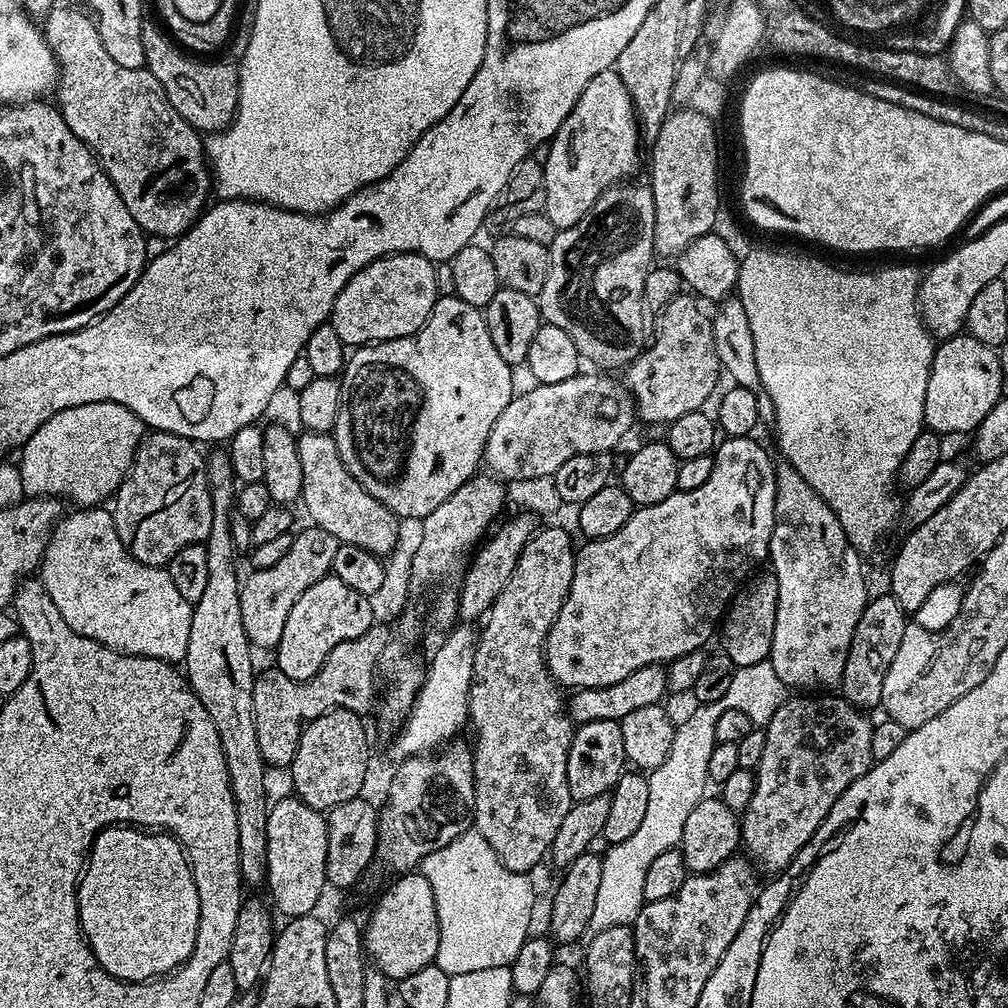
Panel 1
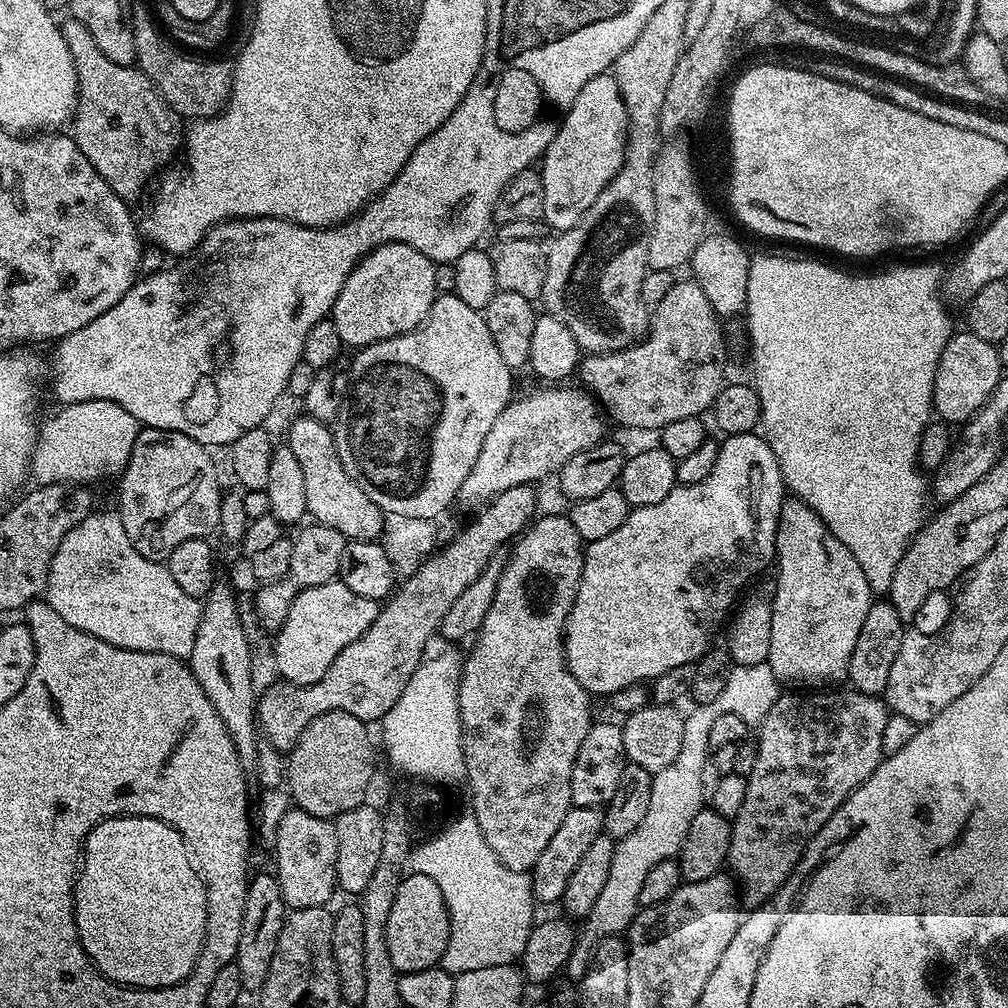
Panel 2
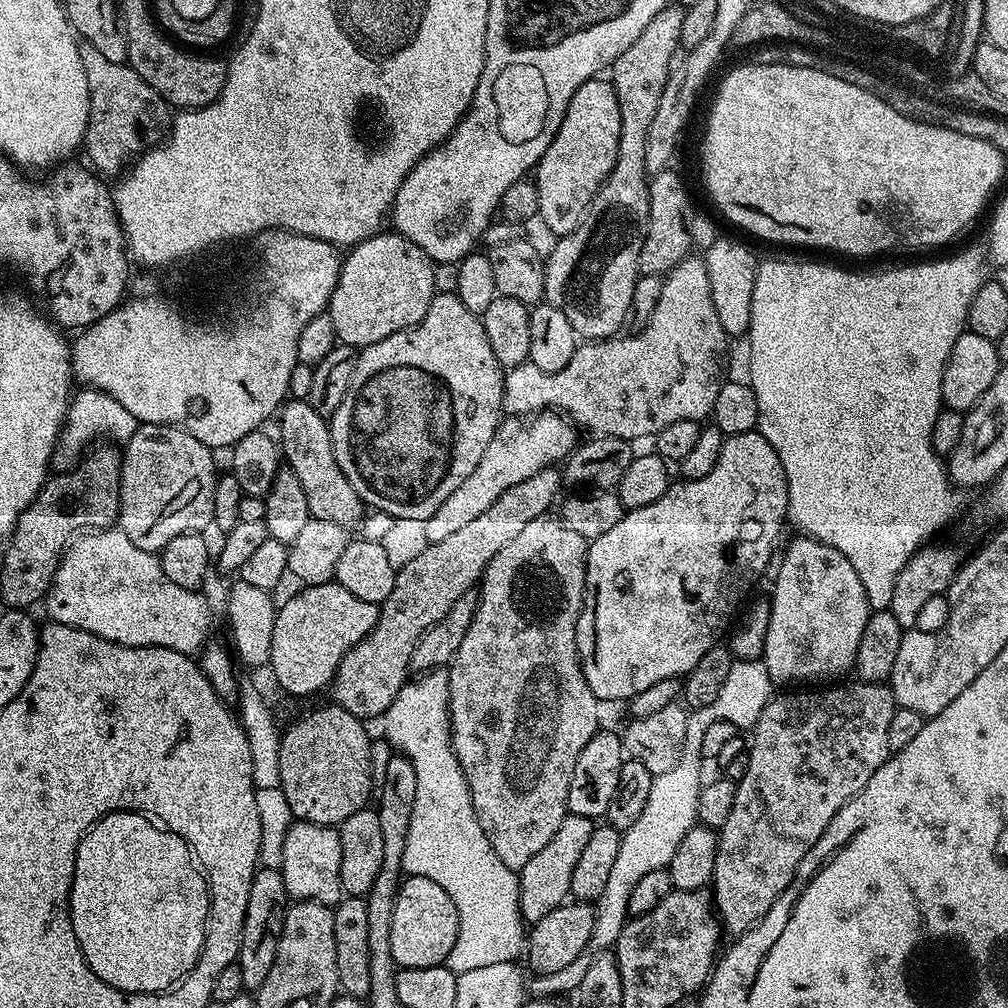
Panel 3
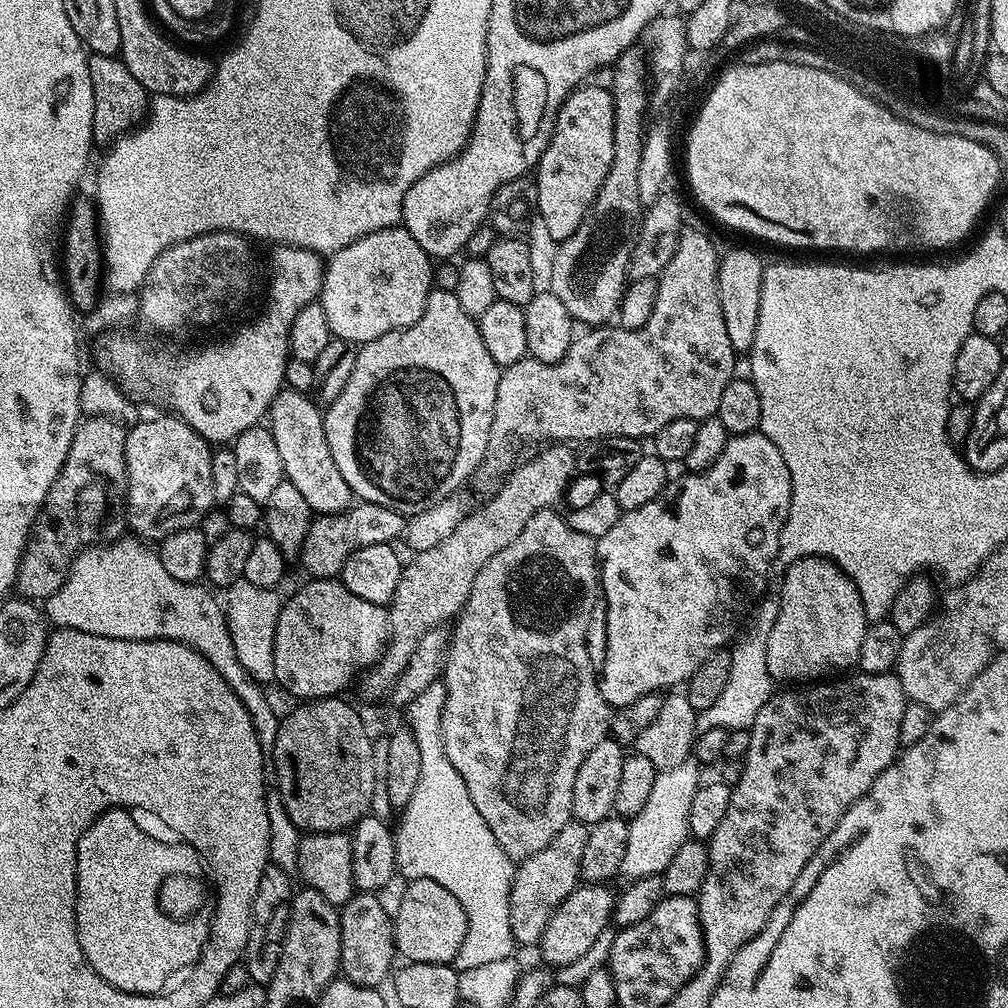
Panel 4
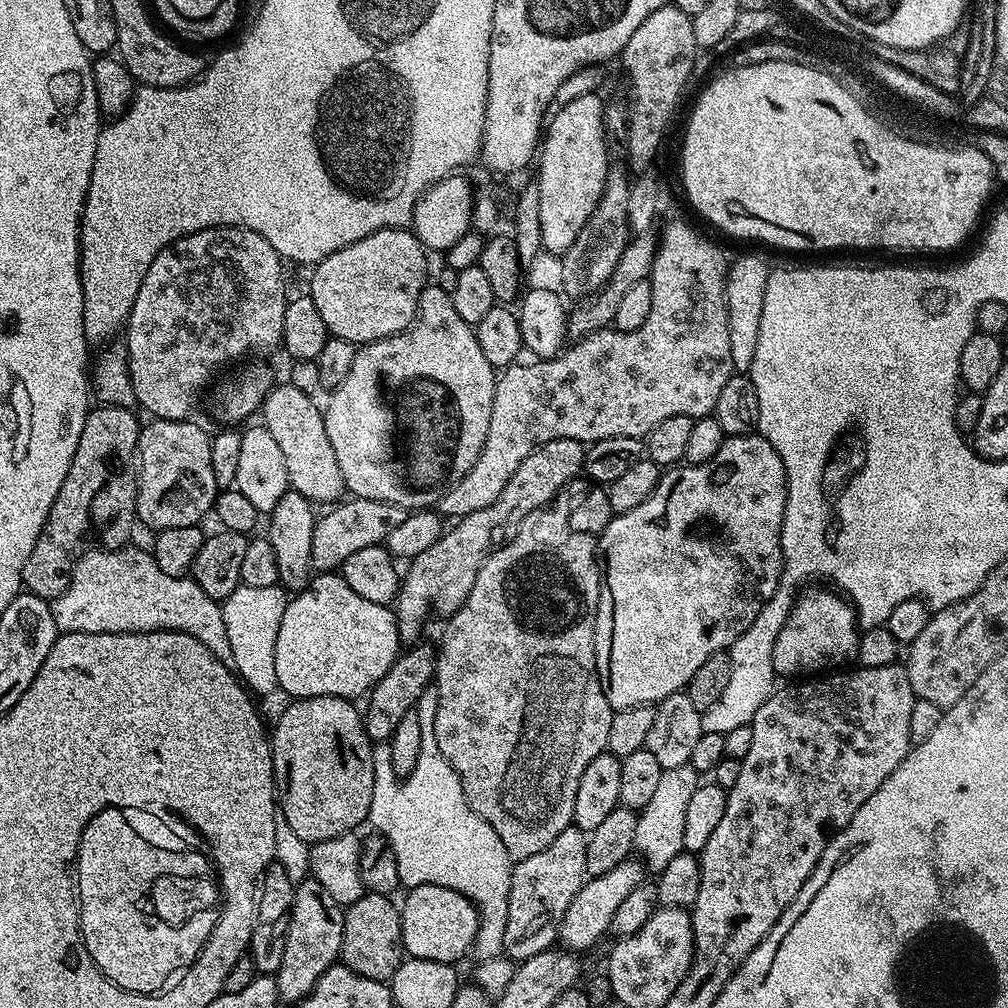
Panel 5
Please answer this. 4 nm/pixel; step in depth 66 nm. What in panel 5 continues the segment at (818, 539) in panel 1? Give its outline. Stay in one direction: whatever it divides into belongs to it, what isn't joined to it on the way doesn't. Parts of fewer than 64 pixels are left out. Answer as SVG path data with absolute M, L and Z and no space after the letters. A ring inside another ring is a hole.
M828 586L805 587L797 595L774 642L772 665L777 677L804 678L809 674L824 674L847 665L844 663L855 657L860 633L856 610L841 593Z

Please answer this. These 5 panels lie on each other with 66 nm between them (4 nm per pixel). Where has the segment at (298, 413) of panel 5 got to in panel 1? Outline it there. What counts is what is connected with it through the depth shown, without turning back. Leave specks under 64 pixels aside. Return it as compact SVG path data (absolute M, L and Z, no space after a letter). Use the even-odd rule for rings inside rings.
M304 430L299 433L296 445L298 458L302 458L302 505L308 511L308 520L332 534L339 543L362 546L362 550L387 557L398 540L399 519L346 470L335 439L328 434Z

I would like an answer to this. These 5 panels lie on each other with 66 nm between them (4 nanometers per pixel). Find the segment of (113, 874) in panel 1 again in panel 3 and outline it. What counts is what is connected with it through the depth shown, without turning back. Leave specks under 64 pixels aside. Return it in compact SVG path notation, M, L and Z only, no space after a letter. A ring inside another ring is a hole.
M110 812L97 820L80 840L72 889L68 895L68 909L74 926L74 938L78 938L78 946L90 970L94 970L94 974L98 974L102 982L123 992L166 992L183 980L185 974L196 965L200 952L204 949L204 928L208 925L208 881L197 864L188 864L188 852L184 852L180 836L160 836L160 832L152 832L152 828L144 824L144 820L136 820L136 812Z

